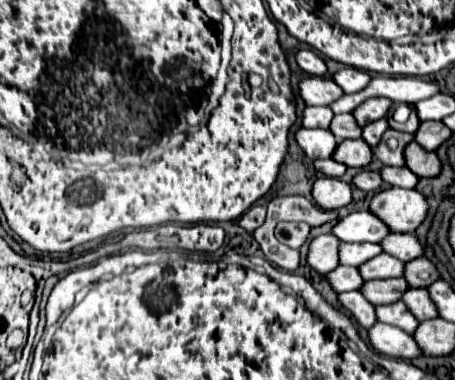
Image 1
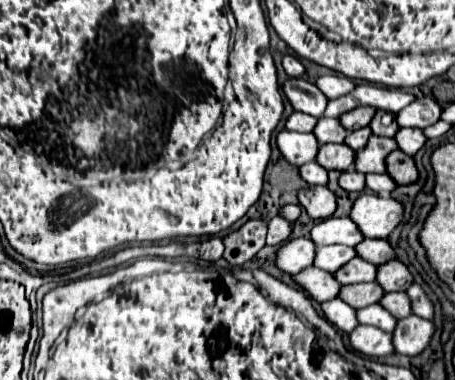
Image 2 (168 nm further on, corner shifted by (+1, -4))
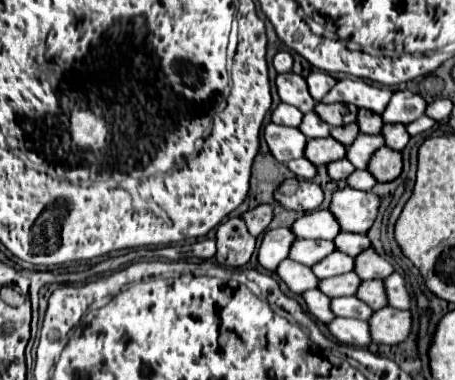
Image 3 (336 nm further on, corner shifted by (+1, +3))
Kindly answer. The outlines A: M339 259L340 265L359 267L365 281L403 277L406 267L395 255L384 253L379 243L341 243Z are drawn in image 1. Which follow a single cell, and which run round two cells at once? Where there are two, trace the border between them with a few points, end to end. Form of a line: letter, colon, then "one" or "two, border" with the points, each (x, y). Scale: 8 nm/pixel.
A: two, border (383, 253), (372, 257), (358, 266)

